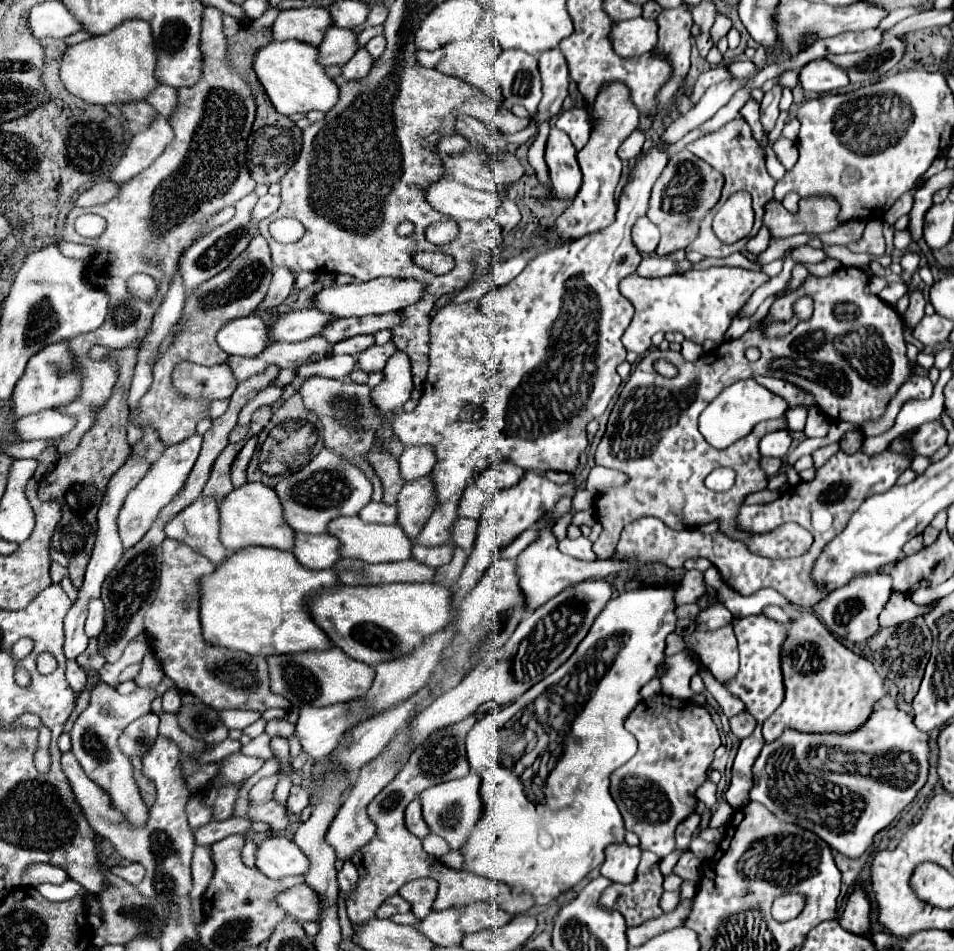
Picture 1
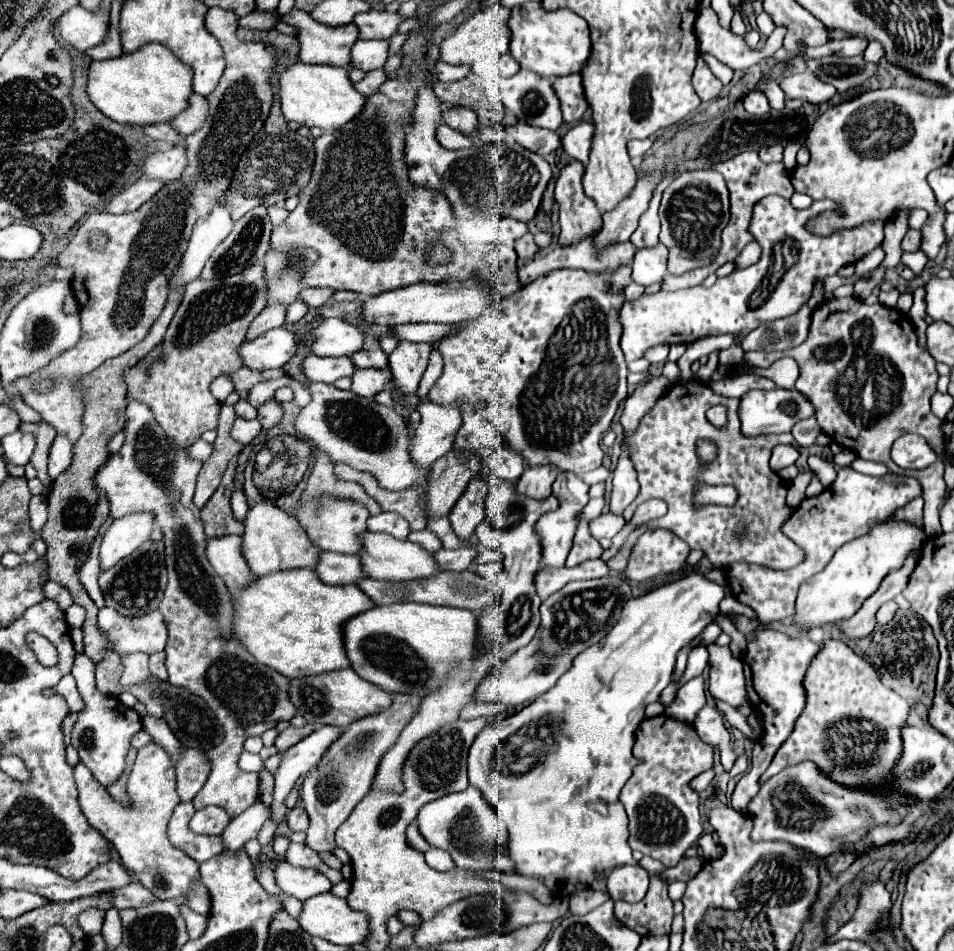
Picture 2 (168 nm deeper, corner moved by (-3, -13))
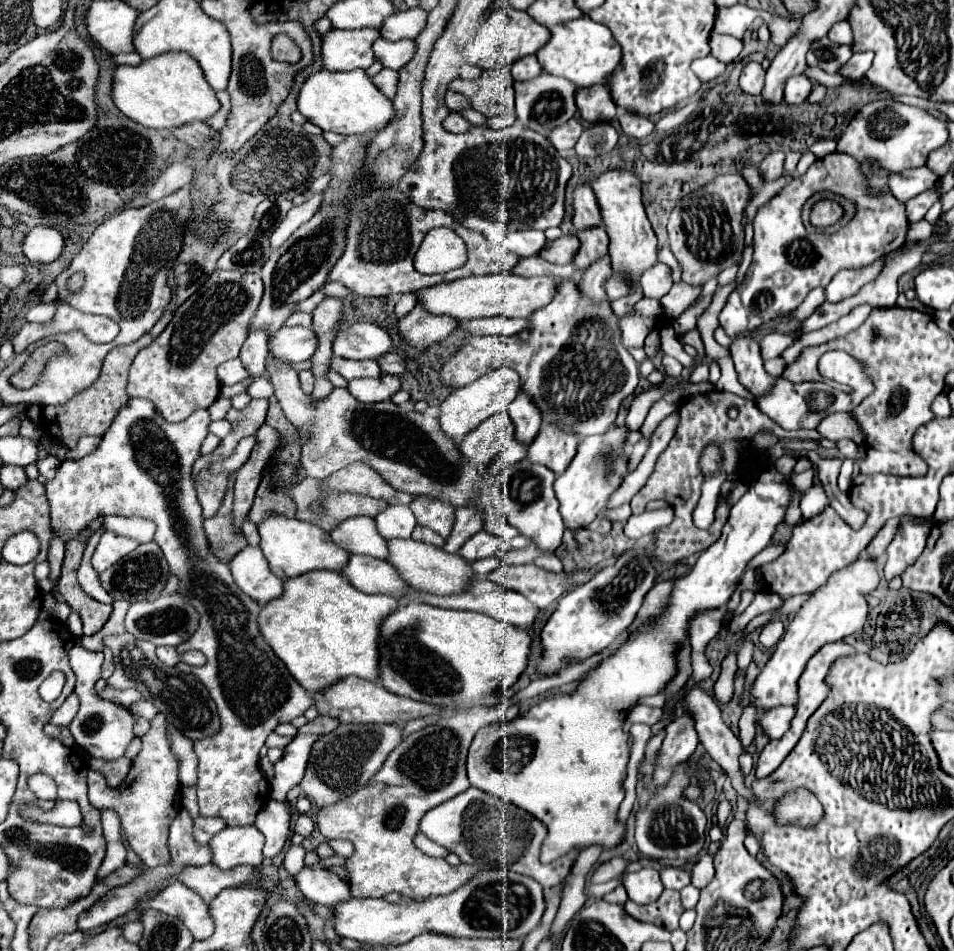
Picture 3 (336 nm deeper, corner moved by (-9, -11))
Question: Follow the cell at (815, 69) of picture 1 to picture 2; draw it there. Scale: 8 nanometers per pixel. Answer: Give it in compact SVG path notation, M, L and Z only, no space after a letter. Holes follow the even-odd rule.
M812 72L788 76L788 78L784 78L784 82L780 86L782 86L782 90L786 92L788 98L800 98L800 100L806 100L810 104L828 102L836 94L834 86L822 82Z

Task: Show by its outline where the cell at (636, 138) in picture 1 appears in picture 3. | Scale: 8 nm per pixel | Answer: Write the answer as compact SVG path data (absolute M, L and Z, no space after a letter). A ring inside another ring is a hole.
M622 112L620 116L618 116L618 120L620 120L620 126L622 126L622 132L626 134L626 136L634 136L634 138L646 138L646 136L650 136L652 134L652 130L654 130L654 122L650 120L650 118L644 118L644 116L640 116L640 114L632 114L632 112Z

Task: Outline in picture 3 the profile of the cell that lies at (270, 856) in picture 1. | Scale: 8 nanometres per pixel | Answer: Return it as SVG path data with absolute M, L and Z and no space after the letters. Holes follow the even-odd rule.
M304 868L298 876L296 882L302 890L302 894L316 904L324 904L324 906L334 906L340 902L346 902L352 898L350 894L350 886L340 880L334 872L330 870L312 870L312 868Z

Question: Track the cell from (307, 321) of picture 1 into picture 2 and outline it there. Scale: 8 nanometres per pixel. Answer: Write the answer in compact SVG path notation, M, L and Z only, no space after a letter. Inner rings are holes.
M328 318L308 332L306 346L316 356L350 356L364 346L364 334L340 318Z

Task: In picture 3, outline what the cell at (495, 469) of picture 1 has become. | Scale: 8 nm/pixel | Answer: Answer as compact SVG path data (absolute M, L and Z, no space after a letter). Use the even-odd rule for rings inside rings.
M520 390L516 400L508 406L510 416L514 418L516 426L516 438L520 442L532 442L534 436L538 434L538 428L542 426L542 412L540 408L532 402L532 398Z

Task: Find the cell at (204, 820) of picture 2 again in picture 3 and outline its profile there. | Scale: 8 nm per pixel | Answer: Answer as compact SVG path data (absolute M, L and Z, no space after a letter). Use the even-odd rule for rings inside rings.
M200 816L194 822L194 840L198 844L208 844L212 840L212 836L218 834L220 830L224 830L224 828L226 828L226 822L224 820L218 820L218 818L206 820L206 818Z

